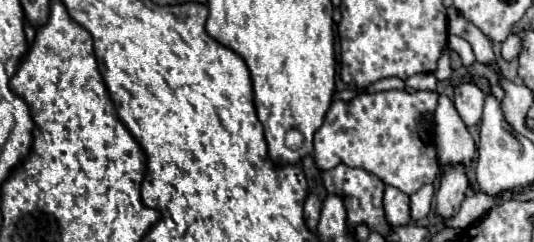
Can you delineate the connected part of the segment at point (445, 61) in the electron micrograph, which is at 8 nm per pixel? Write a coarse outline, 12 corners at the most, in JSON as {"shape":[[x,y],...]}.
{"shape":[[443,48],[435,74],[437,80],[451,76],[449,48]]}

